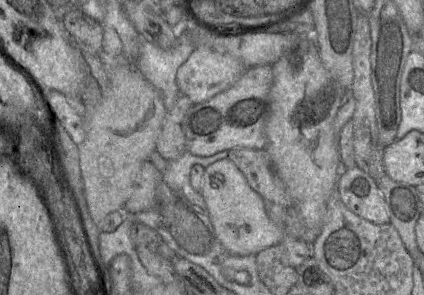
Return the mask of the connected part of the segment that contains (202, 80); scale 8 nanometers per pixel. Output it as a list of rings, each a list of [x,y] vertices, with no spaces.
[[[196,47],[179,67],[176,83],[180,94],[199,104],[230,88],[246,69],[233,56]]]

